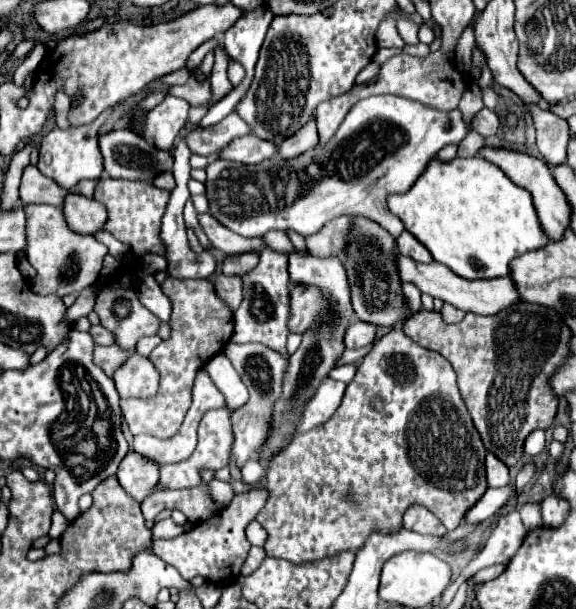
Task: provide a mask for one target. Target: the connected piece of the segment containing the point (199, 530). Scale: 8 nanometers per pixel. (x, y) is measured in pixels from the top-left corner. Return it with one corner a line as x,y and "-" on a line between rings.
267,489
235,495
227,507
217,511
207,521
195,525
189,533
177,535
173,539
155,539
153,551
165,563
173,565
179,571
179,575
185,579
201,575
207,581
217,583
217,585
233,583
239,577
239,569
249,553
249,541
245,537
245,527
263,509
263,503
267,503
267,499
269,499

